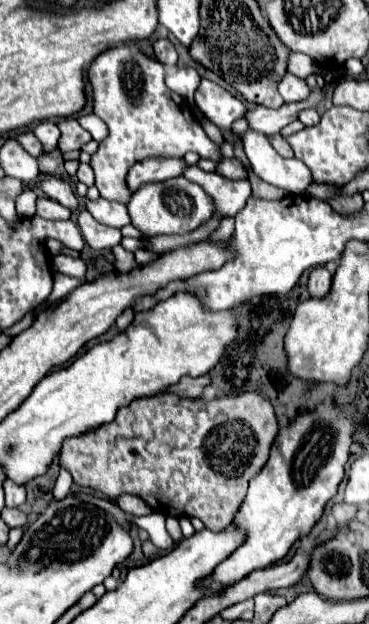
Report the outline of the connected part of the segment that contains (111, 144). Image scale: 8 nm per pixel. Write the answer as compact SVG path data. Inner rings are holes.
M115 46L101 52L87 70L89 84L93 90L93 112L109 126L109 136L99 142L99 150L91 156L91 168L95 170L95 186L99 188L101 196L107 200L117 200L127 204L131 192L127 190L125 176L127 170L149 158L149 156L175 156L183 158L187 152L197 152L201 158L209 158L213 162L221 162L221 144L213 142L201 124L197 122L195 114L191 112L185 100L175 100L175 94L165 84L165 66L159 64L155 58L149 58L141 50L131 52L129 46Z

